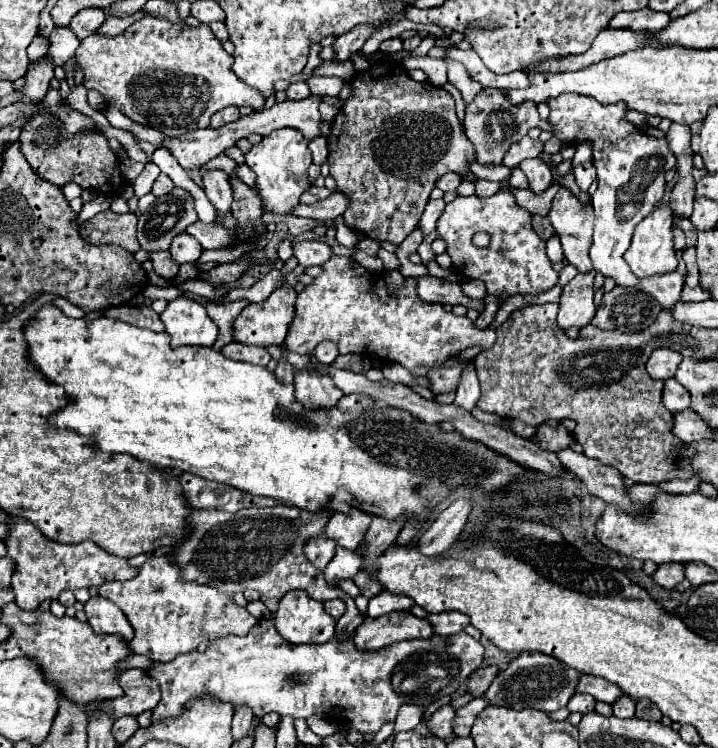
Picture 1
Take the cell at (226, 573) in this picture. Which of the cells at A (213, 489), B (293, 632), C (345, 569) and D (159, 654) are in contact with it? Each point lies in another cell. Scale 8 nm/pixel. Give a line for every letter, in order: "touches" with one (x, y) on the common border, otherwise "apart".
A: touches (238, 510)
B: touches (294, 590)
C: touches (327, 581)
D: touches (195, 580)

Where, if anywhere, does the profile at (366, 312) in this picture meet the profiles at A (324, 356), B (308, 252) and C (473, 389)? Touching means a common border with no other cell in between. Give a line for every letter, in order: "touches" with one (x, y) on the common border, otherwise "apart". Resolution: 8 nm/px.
A: touches (328, 341)
B: touches (327, 260)
C: touches (460, 376)

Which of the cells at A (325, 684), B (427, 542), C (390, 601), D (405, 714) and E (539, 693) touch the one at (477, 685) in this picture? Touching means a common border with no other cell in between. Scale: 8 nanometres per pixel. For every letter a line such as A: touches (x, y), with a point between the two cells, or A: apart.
A: touches (473, 671)
B: apart
C: apart
D: apart
E: touches (491, 681)

